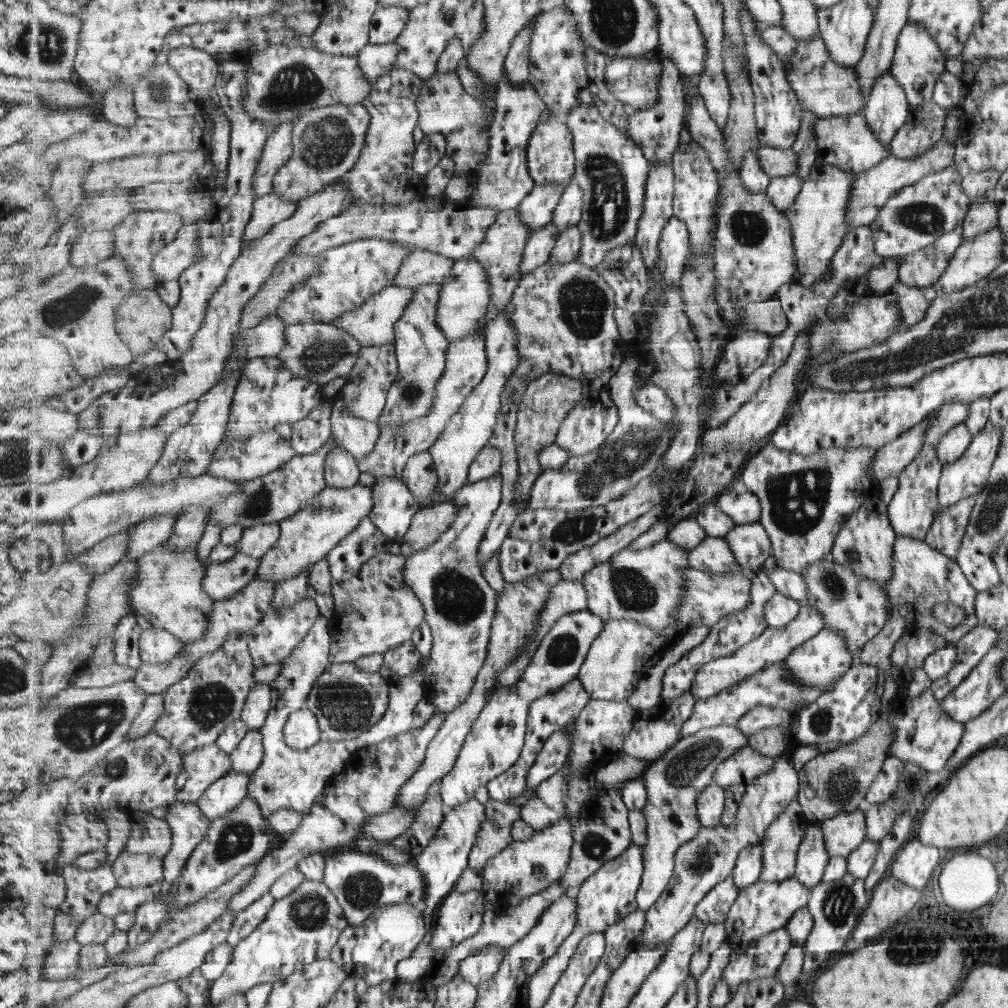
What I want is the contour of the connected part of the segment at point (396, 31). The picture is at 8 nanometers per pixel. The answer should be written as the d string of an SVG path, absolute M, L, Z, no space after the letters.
M379 5L371 21L370 43L387 44L397 40L410 19L408 8Z

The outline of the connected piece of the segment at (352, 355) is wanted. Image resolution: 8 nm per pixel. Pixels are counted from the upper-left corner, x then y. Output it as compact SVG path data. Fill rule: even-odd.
M305 323L289 325L286 330L288 346L279 358L302 379L327 384L339 377L348 377L360 359L362 344L352 334L333 323Z

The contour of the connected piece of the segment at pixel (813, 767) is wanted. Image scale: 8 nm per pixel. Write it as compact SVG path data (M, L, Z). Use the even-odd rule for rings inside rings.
M880 715L875 724L856 741L841 743L833 751L821 752L810 760L799 772L801 785L797 798L809 820L813 823L822 822L866 807L866 796L881 771L882 763L889 757L892 742L892 726L884 715Z

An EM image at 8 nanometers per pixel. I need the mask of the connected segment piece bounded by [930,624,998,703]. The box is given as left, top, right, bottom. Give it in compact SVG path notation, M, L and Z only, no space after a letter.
M978 624L955 643L956 660L948 675L931 682L930 691L933 698L939 703L959 685L971 670L981 662L981 658L993 647L997 641L998 631L992 627Z

